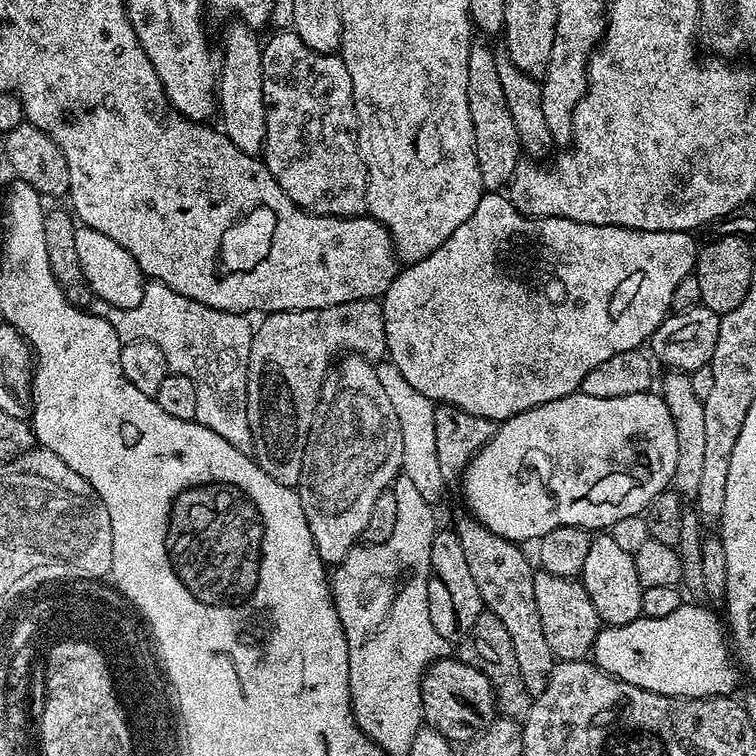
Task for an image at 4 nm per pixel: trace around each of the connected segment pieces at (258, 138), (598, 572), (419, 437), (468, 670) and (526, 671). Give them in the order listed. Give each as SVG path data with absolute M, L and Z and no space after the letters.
M232 22L224 34L224 57L218 60L218 121L224 136L248 156L259 157L266 142L266 102L262 94L262 54L257 33L247 24Z
M600 534L593 539L590 551L586 553L586 566L582 566L579 579L586 594L590 594L590 602L594 602L594 610L598 610L601 625L629 624L641 619L644 589L638 582L634 555L619 548L611 534Z
M390 362L376 364L378 382L382 382L390 403L394 406L394 414L398 414L398 430L402 430L402 475L414 482L414 487L422 493L422 498L433 506L439 505L440 495L446 488L442 478L442 470L438 467L438 450L434 450L434 413L437 405L430 398L418 394L410 382L406 382L402 370Z
M457 658L435 660L424 671L420 683L422 690L422 710L424 711L424 724L438 730L450 742L463 746L472 740L482 730L492 725L497 719L495 691L490 680L470 665L466 665Z
M471 514L463 515L457 518L454 531L456 537L462 542L462 554L466 554L470 575L478 586L478 594L482 594L485 609L494 613L502 620L502 625L506 626L506 631L510 634L511 645L514 646L523 685L534 698L542 694L542 690L546 690L546 682L550 682L550 674L556 669L558 663L546 642L546 634L542 634L542 621L538 618L538 605L534 602L534 564L532 568L531 562L524 557L524 552L520 549L523 547L517 541L507 540L494 534L494 530L482 526L482 522L478 522Z

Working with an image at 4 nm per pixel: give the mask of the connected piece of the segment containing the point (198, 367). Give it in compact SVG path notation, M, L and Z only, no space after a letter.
M148 282L144 285L142 302L138 306L129 308L112 308L105 300L93 299L90 311L94 316L102 316L114 326L121 341L149 340L154 342L166 354L169 373L177 372L194 382L198 390L198 410L196 423L214 430L221 438L226 438L234 450L246 453L252 451L252 435L250 422L246 414L246 398L248 397L248 359L250 358L250 342L254 331L254 324L247 315L238 312L223 312L214 310L210 306L202 306L202 302L194 302L174 290L170 286Z

